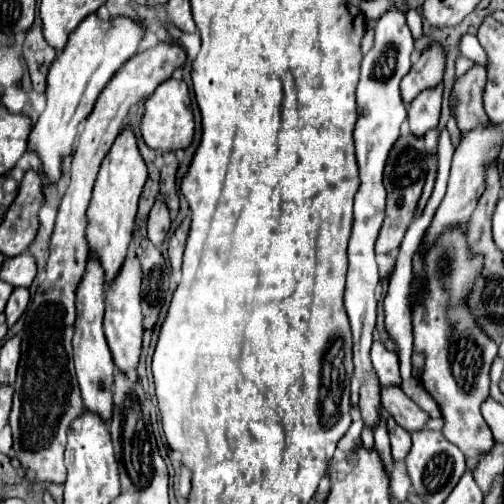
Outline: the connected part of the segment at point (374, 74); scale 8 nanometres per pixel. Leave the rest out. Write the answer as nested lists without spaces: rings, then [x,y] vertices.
[[[400,7],[388,9],[374,27],[374,45],[362,59],[362,73],[360,83],[356,91],[356,105],[358,105],[358,123],[356,123],[356,159],[360,167],[360,189],[354,199],[354,227],[352,237],[348,245],[348,281],[346,281],[346,293],[344,293],[344,305],[350,319],[352,335],[354,335],[354,365],[356,375],[362,381],[360,387],[360,411],[364,423],[372,429],[378,421],[378,415],[382,413],[380,407],[380,383],[374,375],[372,363],[370,363],[370,347],[372,347],[372,331],[376,325],[376,285],[380,281],[378,267],[374,261],[374,243],[378,239],[378,231],[384,221],[384,209],[386,209],[386,189],[382,183],[384,167],[390,149],[400,137],[400,125],[406,119],[406,109],[400,99],[400,81],[410,71],[410,53],[414,47],[412,33],[406,25],[406,13]]]

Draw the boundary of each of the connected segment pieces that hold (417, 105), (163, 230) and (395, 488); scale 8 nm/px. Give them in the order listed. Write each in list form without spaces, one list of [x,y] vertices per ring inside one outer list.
[[[438,85],[436,89],[426,89],[410,103],[408,123],[412,135],[424,137],[428,129],[434,129],[438,125],[440,103],[442,103],[442,85]]]
[[[158,197],[154,201],[154,207],[150,209],[150,215],[148,215],[148,239],[160,247],[160,243],[164,241],[168,229],[170,229],[170,215],[168,215],[168,207],[166,203],[162,201],[162,197]]]
[[[398,463],[394,467],[394,471],[390,473],[390,491],[392,491],[392,499],[396,501],[406,501],[408,489],[410,489],[410,477],[406,473],[406,465]]]

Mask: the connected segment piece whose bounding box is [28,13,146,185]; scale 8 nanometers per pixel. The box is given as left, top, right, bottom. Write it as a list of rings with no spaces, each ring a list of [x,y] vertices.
[[[92,13],[78,25],[64,51],[50,65],[46,75],[46,109],[38,117],[28,139],[28,147],[40,157],[42,173],[46,175],[48,185],[56,185],[60,181],[62,165],[72,157],[80,123],[90,115],[98,93],[106,87],[114,73],[136,55],[144,35],[146,29],[130,17],[118,15],[104,21]]]

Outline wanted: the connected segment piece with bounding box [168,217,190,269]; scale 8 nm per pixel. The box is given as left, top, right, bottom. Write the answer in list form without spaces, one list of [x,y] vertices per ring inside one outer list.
[[[186,217],[178,229],[174,231],[174,237],[170,237],[168,241],[168,255],[170,255],[170,263],[174,269],[178,269],[182,265],[182,251],[186,245],[186,237],[188,237],[188,227],[190,227],[190,219]]]

